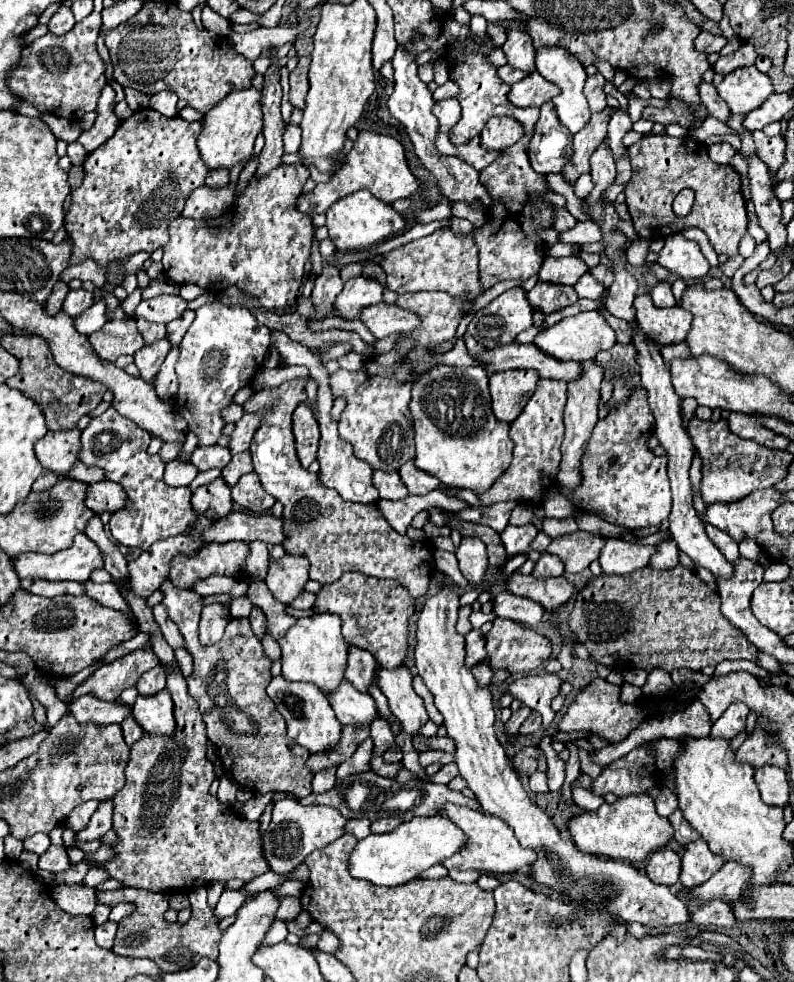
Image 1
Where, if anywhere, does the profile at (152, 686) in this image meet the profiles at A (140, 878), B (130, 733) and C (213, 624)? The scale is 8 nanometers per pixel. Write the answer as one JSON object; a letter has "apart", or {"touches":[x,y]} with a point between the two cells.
{"A":{"touches":[166,679]},"B":"apart","C":"apart"}

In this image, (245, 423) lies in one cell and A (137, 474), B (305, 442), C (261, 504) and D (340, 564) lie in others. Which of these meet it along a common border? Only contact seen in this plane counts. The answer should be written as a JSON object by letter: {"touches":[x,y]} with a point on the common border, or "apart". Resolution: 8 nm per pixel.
{"A":"apart","B":"apart","C":"apart","D":{"touches":[257,427]}}

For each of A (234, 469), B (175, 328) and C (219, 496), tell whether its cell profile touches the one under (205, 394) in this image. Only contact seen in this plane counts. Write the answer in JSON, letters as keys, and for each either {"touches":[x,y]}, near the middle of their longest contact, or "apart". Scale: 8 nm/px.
{"A":"apart","B":{"touches":[187,329]},"C":"apart"}

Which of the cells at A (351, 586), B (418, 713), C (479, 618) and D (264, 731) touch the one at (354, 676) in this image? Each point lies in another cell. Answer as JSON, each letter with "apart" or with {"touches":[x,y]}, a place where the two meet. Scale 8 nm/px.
{"A":{"touches":[366,651]},"B":{"touches":[374,675]},"C":"apart","D":"apart"}

